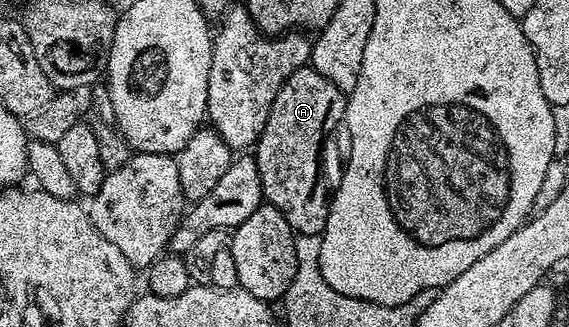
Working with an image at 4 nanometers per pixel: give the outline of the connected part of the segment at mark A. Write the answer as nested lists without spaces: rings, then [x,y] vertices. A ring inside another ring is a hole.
[[[313,66],[297,68],[280,86],[268,122],[253,149],[263,201],[280,210],[298,236],[321,236],[326,229],[330,200],[328,192],[318,188],[318,155],[322,152],[322,131],[343,123],[347,99],[347,93],[332,86]]]

